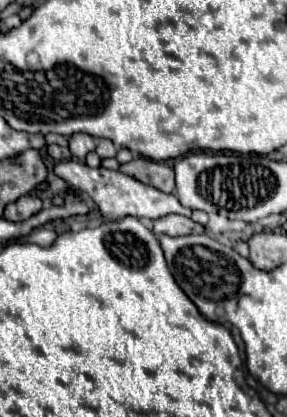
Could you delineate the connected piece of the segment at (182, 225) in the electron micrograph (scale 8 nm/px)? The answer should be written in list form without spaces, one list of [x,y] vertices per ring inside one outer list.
[[[166,215],[154,221],[154,231],[166,235],[192,235],[192,233],[204,233],[204,227],[182,215]]]

